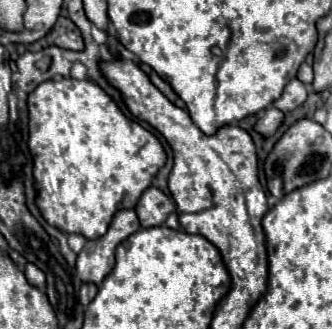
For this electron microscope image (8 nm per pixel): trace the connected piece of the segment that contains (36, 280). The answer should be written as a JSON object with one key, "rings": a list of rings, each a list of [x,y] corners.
{"rings":[[[28,263],[24,273],[26,273],[26,277],[28,277],[28,281],[30,281],[32,285],[36,285],[38,289],[44,289],[44,273],[42,273],[40,269],[36,269],[36,265]]]}

